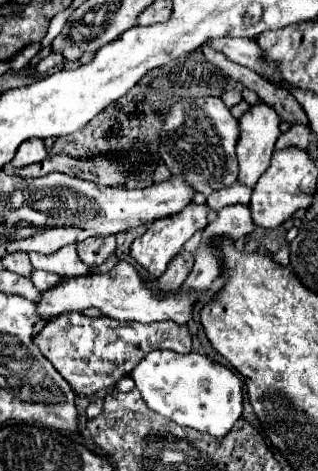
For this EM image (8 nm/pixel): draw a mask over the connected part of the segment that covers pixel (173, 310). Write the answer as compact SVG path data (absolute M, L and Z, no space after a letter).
M116 263L114 269L108 273L92 273L86 277L62 277L58 285L44 291L40 301L36 303L36 313L40 319L48 321L68 311L84 311L88 307L96 307L102 315L118 319L118 321L138 321L138 323L152 323L152 321L166 321L172 319L184 325L192 317L192 305L196 301L194 293L152 293L152 289L140 279L138 271L126 263Z

